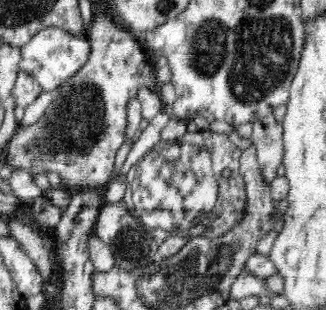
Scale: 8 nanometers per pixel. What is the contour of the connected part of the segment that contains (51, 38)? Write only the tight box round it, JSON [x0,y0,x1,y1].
[19,26,92,92]

